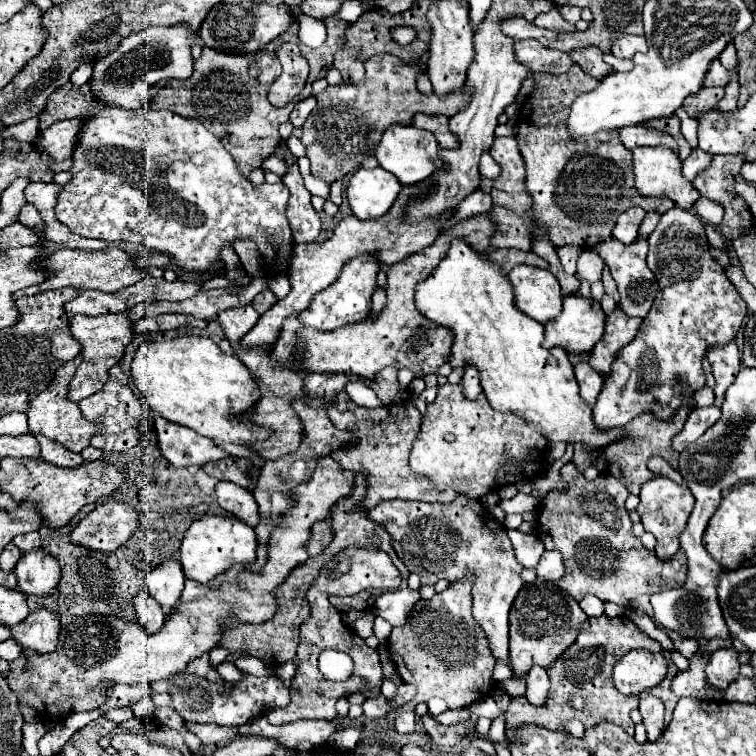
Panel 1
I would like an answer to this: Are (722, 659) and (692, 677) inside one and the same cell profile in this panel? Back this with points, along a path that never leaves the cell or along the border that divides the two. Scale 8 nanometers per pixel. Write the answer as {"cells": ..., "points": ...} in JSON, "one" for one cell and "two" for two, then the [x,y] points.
{"cells":"two","points":[[708,657],[708,664],[705,668],[707,684],[711,688],[714,688],[716,691],[724,691]]}

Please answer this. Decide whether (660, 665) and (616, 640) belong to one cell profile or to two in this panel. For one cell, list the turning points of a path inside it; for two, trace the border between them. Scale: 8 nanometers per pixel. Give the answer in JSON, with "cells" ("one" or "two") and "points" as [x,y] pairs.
{"cells":"two","points":[[638,695],[627,696],[621,694],[615,688],[612,679],[613,666],[625,654],[631,652],[632,649],[647,649],[652,653],[661,653]]}

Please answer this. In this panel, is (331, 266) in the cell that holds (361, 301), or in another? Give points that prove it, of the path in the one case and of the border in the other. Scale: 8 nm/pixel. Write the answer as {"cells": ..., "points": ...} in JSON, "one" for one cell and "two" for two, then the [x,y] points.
{"cells":"two","points":[[311,303],[311,300],[318,293],[331,286],[339,278],[345,264],[348,264],[349,260],[353,258],[372,256],[382,264],[383,268]]}

